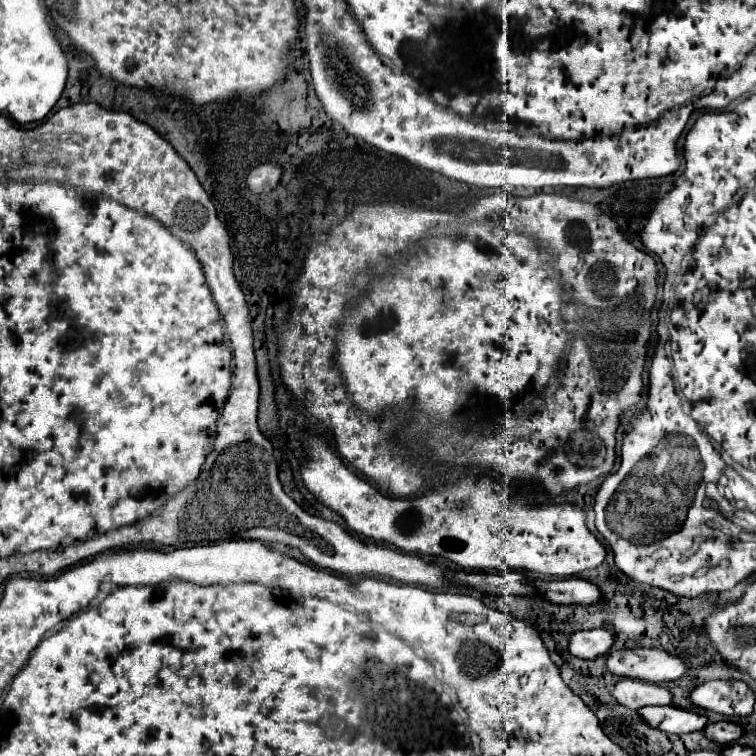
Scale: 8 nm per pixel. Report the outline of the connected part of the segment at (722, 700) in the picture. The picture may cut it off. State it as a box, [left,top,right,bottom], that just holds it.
[690,680,754,718]

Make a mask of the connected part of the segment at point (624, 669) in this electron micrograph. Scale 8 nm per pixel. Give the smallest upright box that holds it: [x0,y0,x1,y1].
[606,648,686,684]

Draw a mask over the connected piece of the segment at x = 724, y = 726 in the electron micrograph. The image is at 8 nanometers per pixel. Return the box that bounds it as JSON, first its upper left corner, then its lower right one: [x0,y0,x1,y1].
[702,722,742,746]

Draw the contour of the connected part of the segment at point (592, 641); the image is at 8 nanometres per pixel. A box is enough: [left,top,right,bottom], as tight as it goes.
[568,628,612,660]

